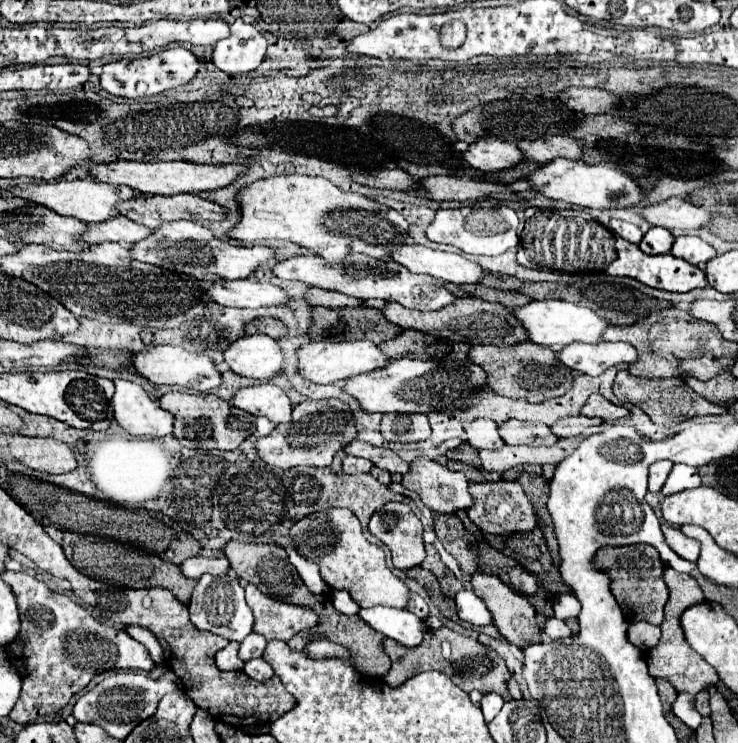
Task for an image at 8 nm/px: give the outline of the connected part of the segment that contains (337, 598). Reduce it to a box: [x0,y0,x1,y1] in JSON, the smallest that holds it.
[334,589,360,615]

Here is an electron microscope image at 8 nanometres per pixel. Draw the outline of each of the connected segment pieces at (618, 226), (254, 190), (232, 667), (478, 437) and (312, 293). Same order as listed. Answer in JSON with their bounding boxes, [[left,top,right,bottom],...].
[[610,219,642,245],[228,175,408,263],[216,641,244,671],[464,419,504,449],[304,289,362,307]]

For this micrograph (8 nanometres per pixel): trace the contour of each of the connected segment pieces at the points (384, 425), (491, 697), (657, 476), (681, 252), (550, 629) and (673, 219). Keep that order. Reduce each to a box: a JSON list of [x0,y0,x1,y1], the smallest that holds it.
[[380,413,430,441],[480,693,504,721],[648,461,672,493],[670,235,716,267],[544,617,572,639],[640,197,712,229]]

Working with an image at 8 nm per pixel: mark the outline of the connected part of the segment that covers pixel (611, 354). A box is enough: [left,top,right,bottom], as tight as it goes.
[558,343,636,375]

